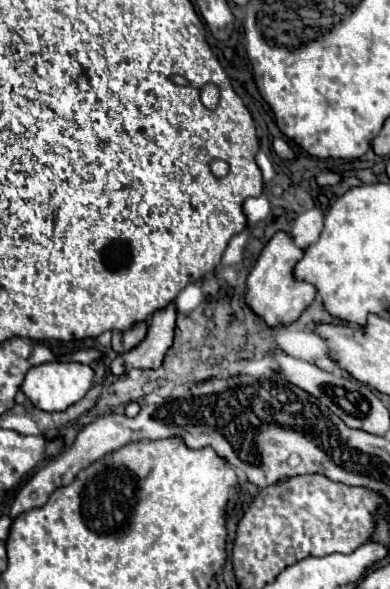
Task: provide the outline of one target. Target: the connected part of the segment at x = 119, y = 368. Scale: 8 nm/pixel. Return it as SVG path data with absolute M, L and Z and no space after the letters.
M168 305L166 309L154 313L146 339L132 351L118 355L110 363L110 371L114 375L124 375L130 369L158 369L164 359L164 353L174 339L174 319L174 305Z

